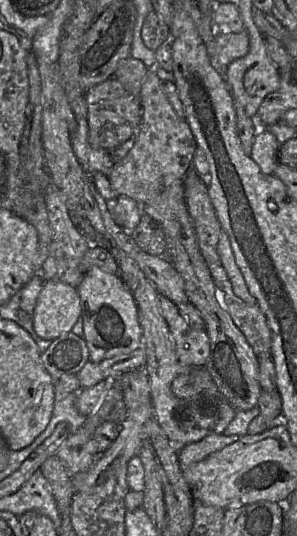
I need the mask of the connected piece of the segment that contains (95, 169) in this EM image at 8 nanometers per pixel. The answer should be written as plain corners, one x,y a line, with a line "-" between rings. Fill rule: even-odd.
77,118
78,127
71,134
71,146
83,170
92,175
92,180
99,194
107,203
117,199
112,190
108,175
115,165
110,152
101,148
93,148
88,141
89,127
87,119

